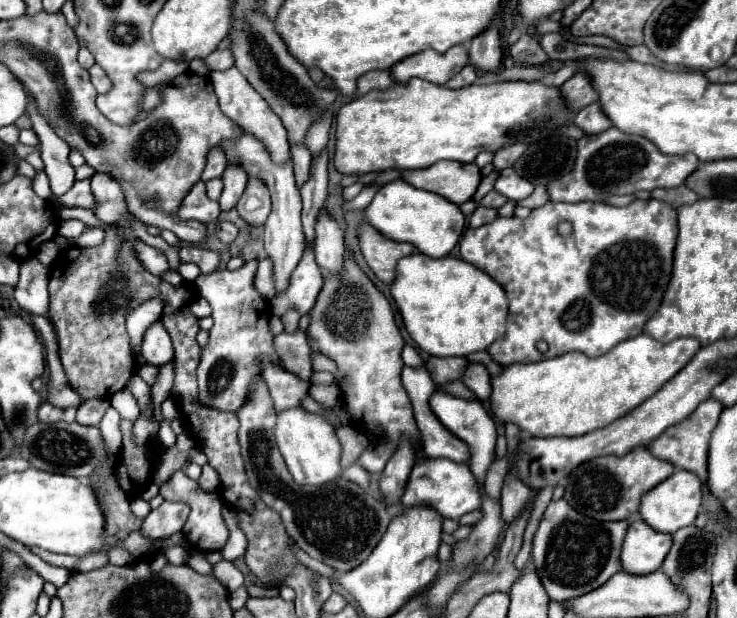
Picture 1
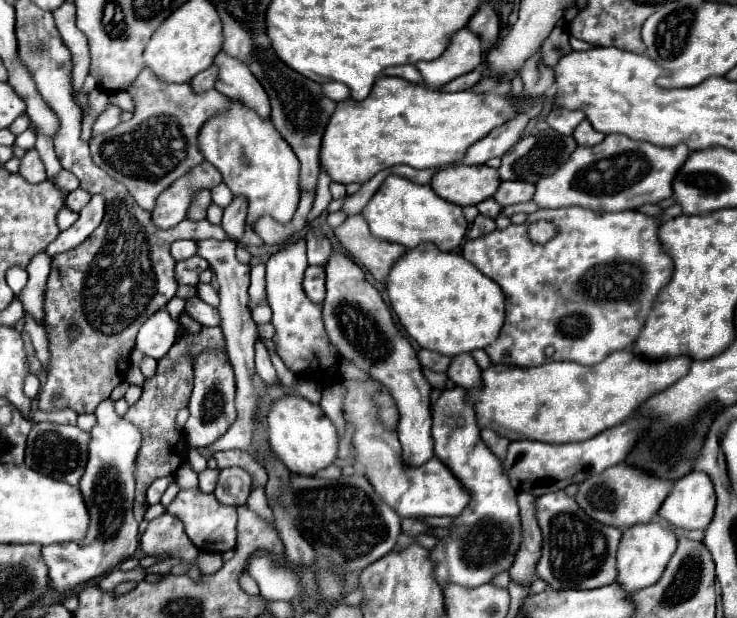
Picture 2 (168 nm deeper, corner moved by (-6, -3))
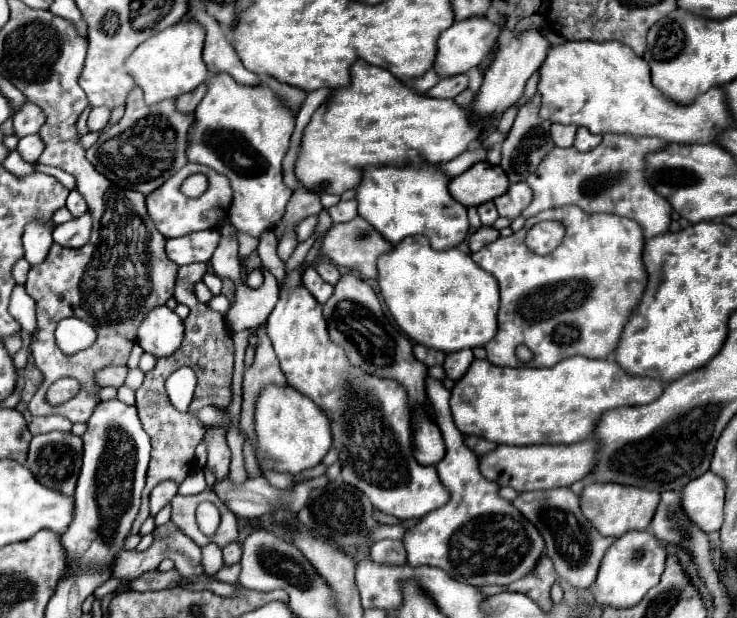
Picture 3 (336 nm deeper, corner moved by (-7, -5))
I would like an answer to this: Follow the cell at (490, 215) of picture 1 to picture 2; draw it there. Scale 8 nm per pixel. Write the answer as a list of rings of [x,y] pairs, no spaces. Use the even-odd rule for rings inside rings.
[[[479,215],[479,217],[475,219],[475,223],[471,225],[471,229],[469,229],[469,233],[467,233],[467,239],[477,239],[477,237],[481,237],[481,235],[487,235],[487,233],[495,231],[495,229],[497,229],[497,227],[495,227],[495,219],[485,217],[485,215]]]

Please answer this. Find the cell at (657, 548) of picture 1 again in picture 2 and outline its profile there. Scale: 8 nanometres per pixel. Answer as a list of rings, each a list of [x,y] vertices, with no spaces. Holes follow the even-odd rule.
[[[643,523],[643,525],[633,525],[627,529],[621,537],[619,549],[617,549],[617,583],[623,587],[623,591],[635,593],[641,587],[649,587],[657,583],[661,577],[661,571],[667,567],[673,551],[677,549],[677,537],[669,527],[663,523]]]

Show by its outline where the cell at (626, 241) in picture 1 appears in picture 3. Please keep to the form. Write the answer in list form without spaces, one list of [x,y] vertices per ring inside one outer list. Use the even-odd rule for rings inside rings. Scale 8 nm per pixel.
[[[566,205],[530,217],[520,231],[512,233],[510,237],[498,237],[484,249],[472,253],[470,257],[476,261],[476,265],[494,275],[500,285],[502,303],[498,311],[498,333],[494,341],[484,347],[488,361],[500,367],[552,367],[570,355],[584,355],[590,359],[604,359],[612,355],[620,343],[630,313],[642,301],[644,289],[648,285],[648,271],[642,259],[644,243],[646,239],[642,227],[628,217],[606,213],[590,215],[574,205]],[[540,221],[560,221],[566,227],[562,243],[550,255],[536,255],[524,245],[528,229]],[[520,345],[526,345],[534,353],[530,363],[522,363],[516,357],[516,349]]]

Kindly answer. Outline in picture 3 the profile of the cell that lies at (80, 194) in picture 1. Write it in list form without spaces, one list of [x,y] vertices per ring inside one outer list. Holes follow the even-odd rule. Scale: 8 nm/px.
[[[70,191],[68,201],[66,201],[66,207],[68,207],[68,211],[70,211],[74,217],[80,217],[82,213],[88,211],[88,205],[86,205],[84,197],[82,197],[78,191]]]

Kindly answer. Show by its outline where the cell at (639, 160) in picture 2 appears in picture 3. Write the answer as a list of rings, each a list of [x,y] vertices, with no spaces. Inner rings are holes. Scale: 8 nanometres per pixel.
[[[606,135],[602,143],[588,151],[580,153],[574,147],[560,149],[556,147],[546,161],[526,179],[534,191],[532,203],[522,211],[522,217],[534,217],[540,211],[578,205],[586,213],[614,213],[638,221],[644,229],[644,237],[650,239],[658,233],[666,233],[670,225],[670,203],[658,195],[646,183],[646,155],[662,151],[668,143],[658,141],[658,137],[618,137]]]

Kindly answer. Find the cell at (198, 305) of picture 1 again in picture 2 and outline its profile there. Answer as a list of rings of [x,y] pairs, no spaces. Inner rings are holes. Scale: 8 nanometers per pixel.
[[[197,285],[197,293],[199,293],[199,297],[205,301],[205,303],[209,303],[209,305],[213,305],[213,307],[217,307],[219,305],[219,295],[217,295],[217,291],[213,289],[213,285]]]

